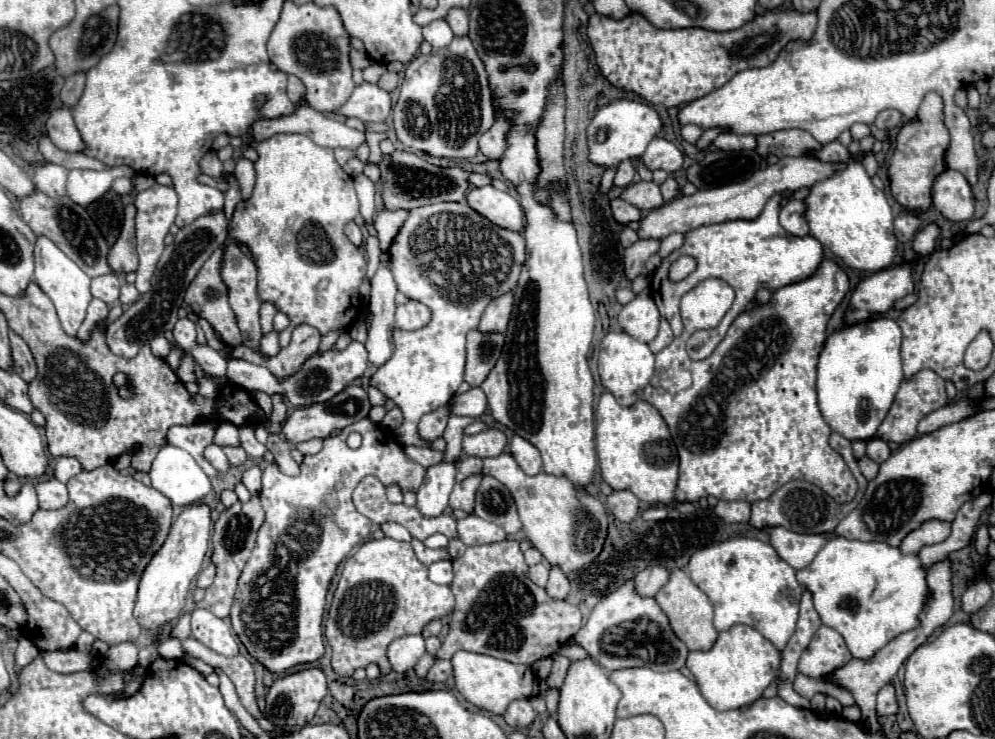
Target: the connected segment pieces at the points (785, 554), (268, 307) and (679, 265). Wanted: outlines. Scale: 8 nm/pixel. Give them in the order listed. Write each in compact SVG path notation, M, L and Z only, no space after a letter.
M774 527L770 531L770 545L774 545L778 557L794 569L804 569L816 557L826 539L828 535L800 535L784 527Z
M268 301L262 303L262 307L260 307L260 323L262 323L262 331L264 333L272 331L272 319L274 319L276 311L278 309L274 307L274 303L268 303Z
M684 255L684 257L676 259L676 261L670 265L670 273L668 273L668 277L670 277L670 281L682 281L682 279L688 277L694 269L696 269L694 259Z

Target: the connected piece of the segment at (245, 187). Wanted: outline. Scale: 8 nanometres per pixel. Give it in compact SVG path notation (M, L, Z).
M240 159L236 163L236 169L234 169L234 175L240 183L240 189L242 189L242 201L248 201L250 195L252 195L252 189L254 189L254 163L248 161L248 159Z

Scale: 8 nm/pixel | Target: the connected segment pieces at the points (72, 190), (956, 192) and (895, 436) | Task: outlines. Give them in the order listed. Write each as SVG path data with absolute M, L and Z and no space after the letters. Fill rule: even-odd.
M126 165L112 167L108 171L90 171L90 169L74 169L68 175L68 197L78 205L90 205L98 197L102 197L110 183L116 177L132 177L134 171Z
M946 169L934 181L934 207L950 221L970 221L974 215L972 187L962 173Z
M924 369L924 371L918 371L910 381L902 381L898 393L896 393L896 399L886 415L886 419L882 421L882 425L878 427L878 437L882 437L884 441L894 441L894 443L908 443L916 437L916 425L918 421L944 407L948 403L948 397L946 397L946 391L944 391L944 379L938 377L934 371L930 369Z

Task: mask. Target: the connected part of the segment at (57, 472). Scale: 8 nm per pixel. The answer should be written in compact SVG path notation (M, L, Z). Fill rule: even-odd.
M60 457L56 467L54 467L54 477L60 481L60 483L68 483L70 477L76 477L78 473L82 471L80 463L72 457Z

